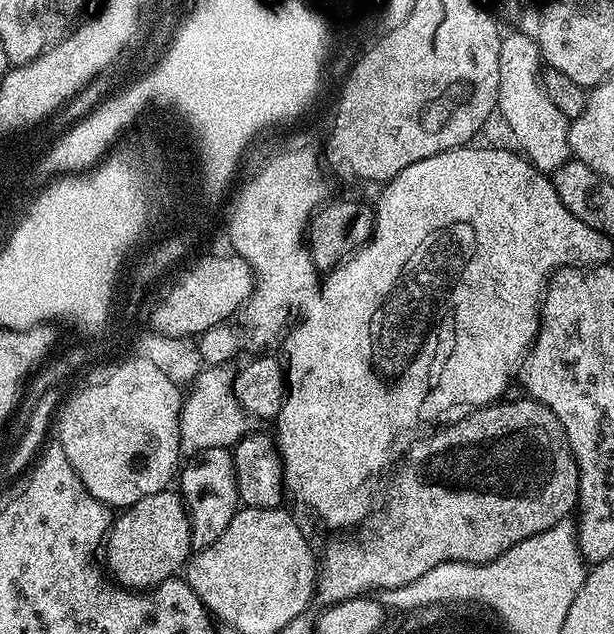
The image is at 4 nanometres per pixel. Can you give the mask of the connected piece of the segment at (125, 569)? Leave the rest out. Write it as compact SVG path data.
M177 489L152 492L152 496L136 500L136 504L125 507L119 514L122 515L113 519L104 543L105 565L108 570L110 565L109 573L119 586L139 592L149 590L175 577L185 567L192 553L190 513Z

